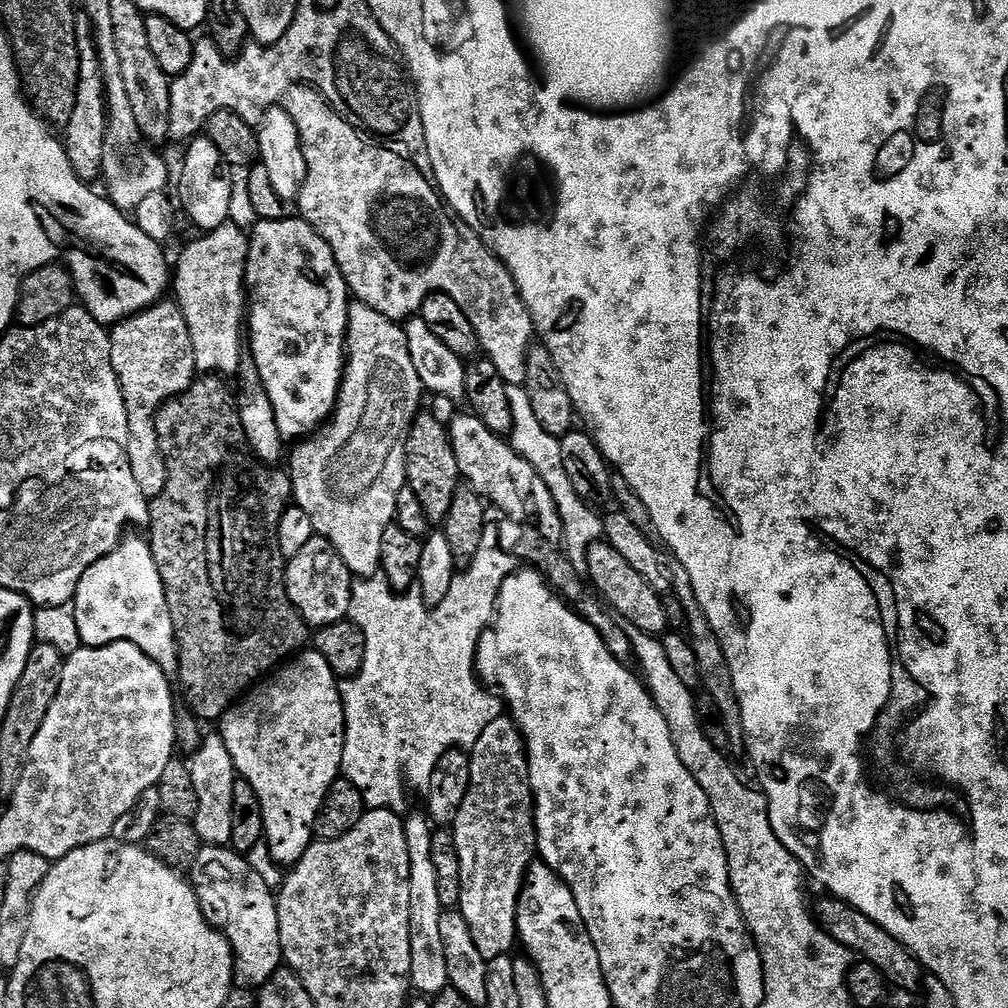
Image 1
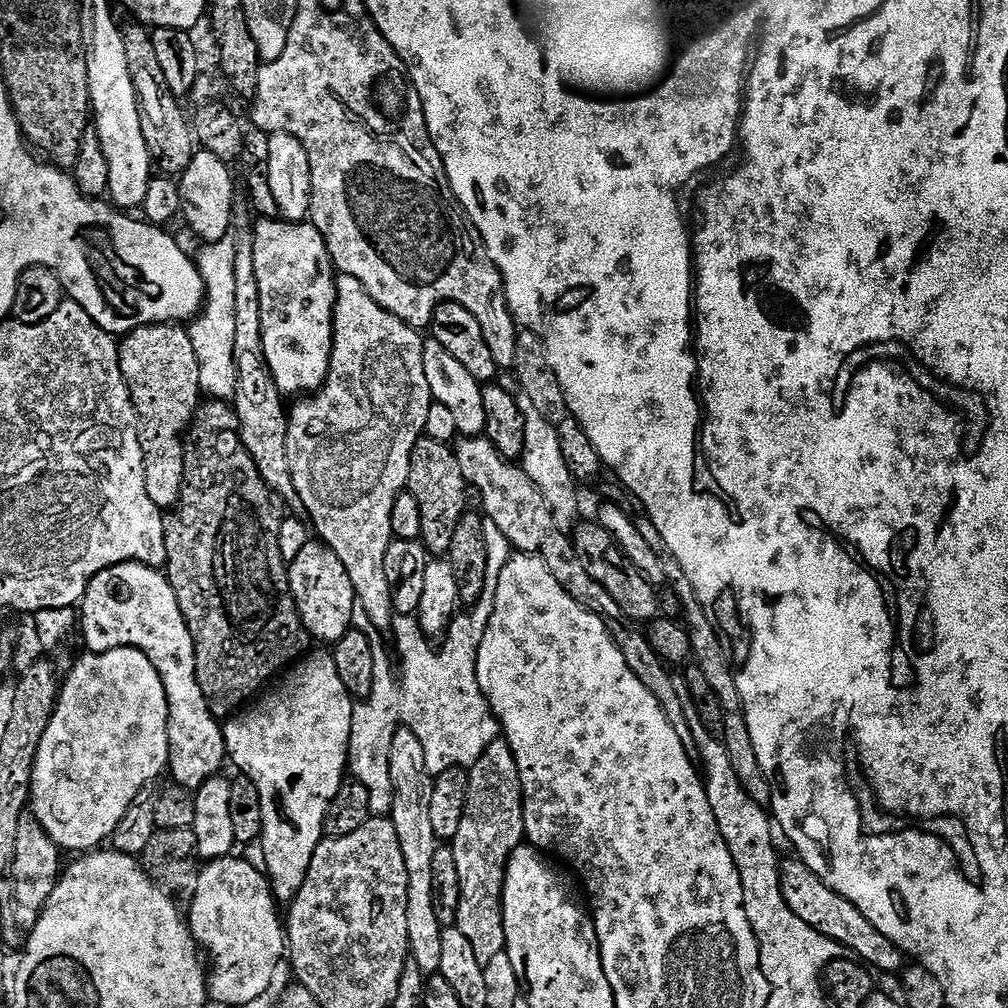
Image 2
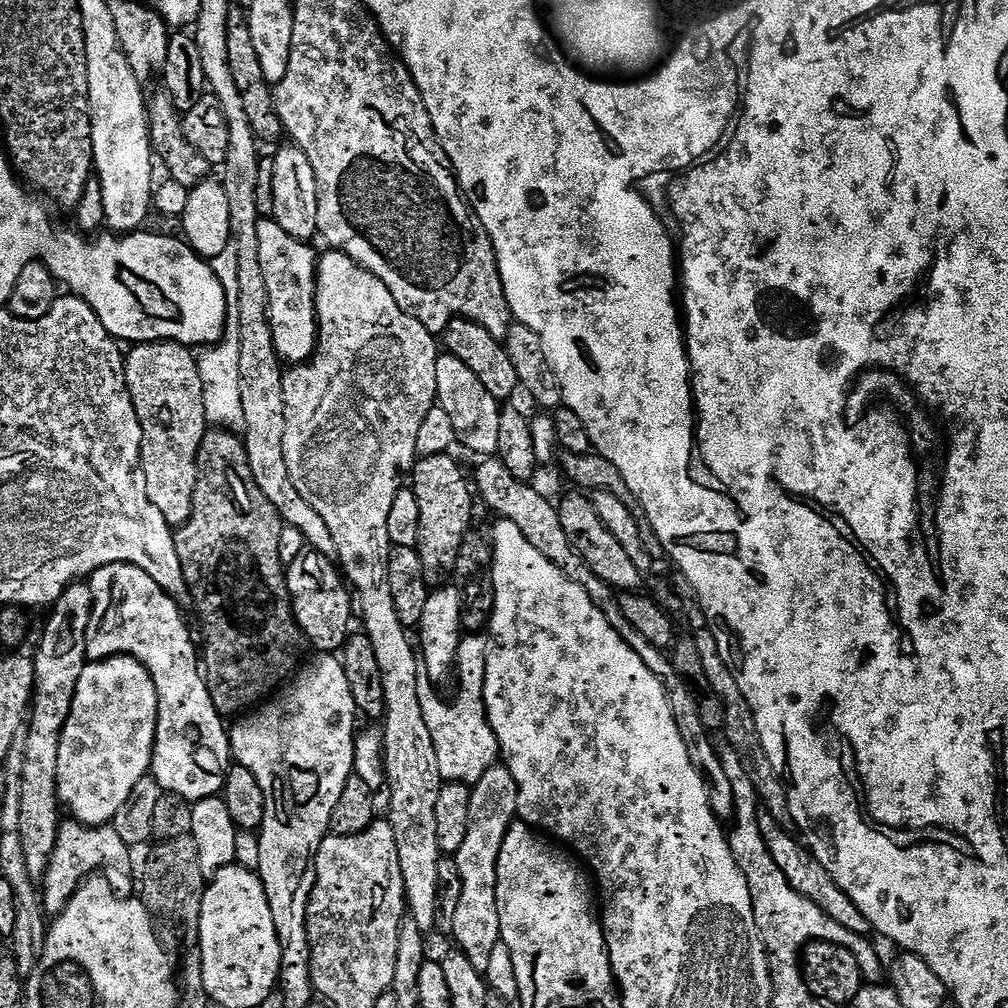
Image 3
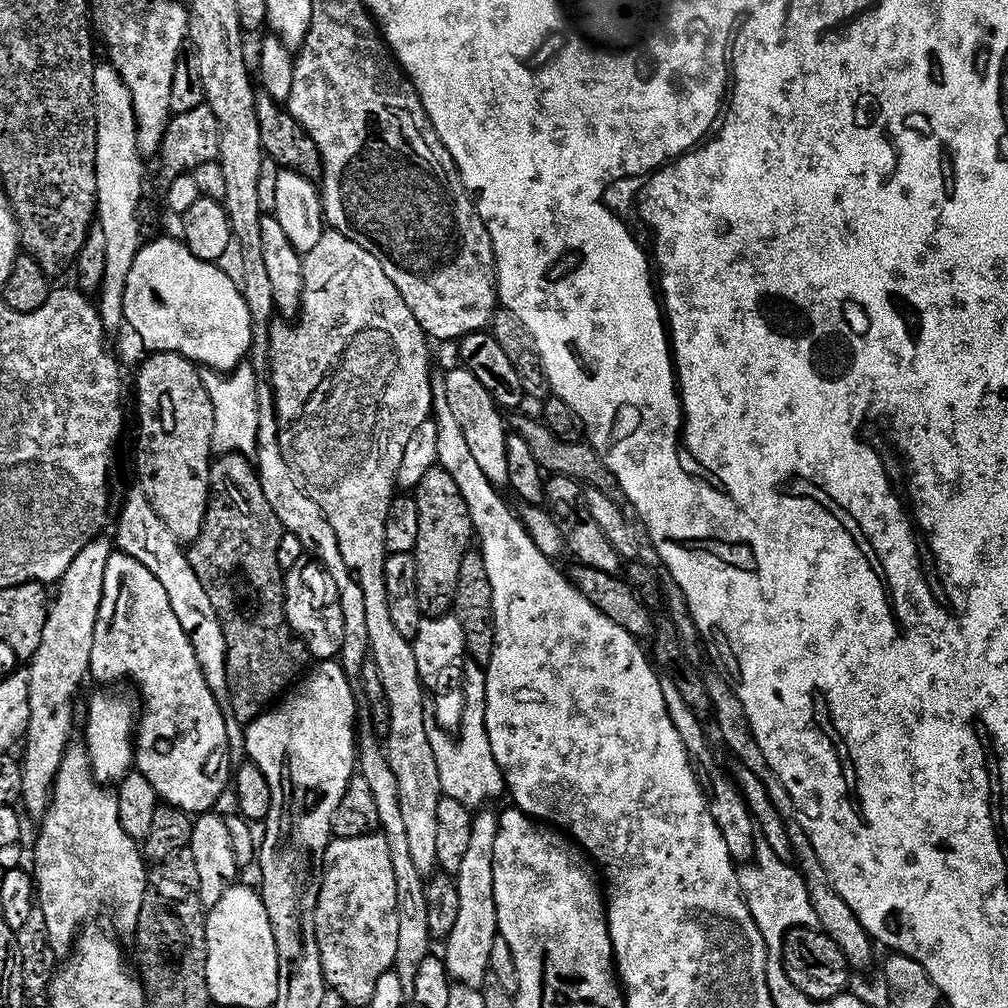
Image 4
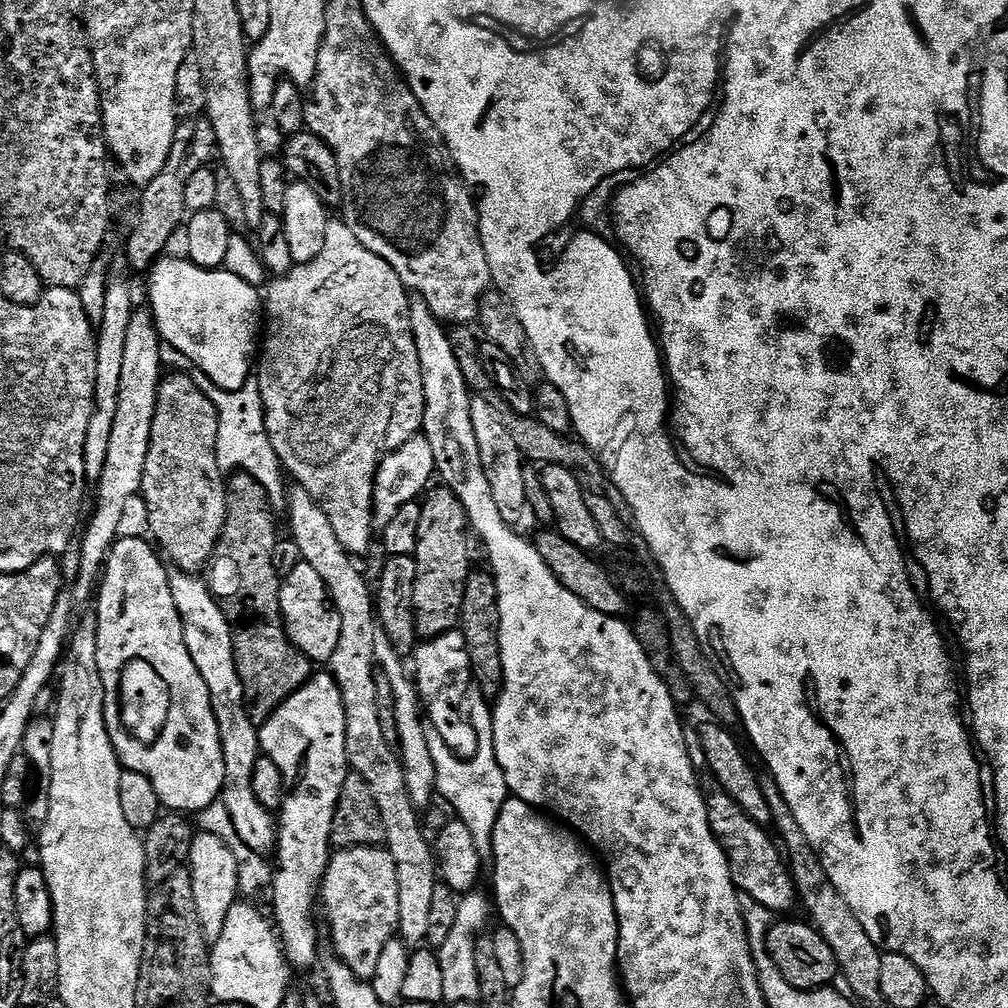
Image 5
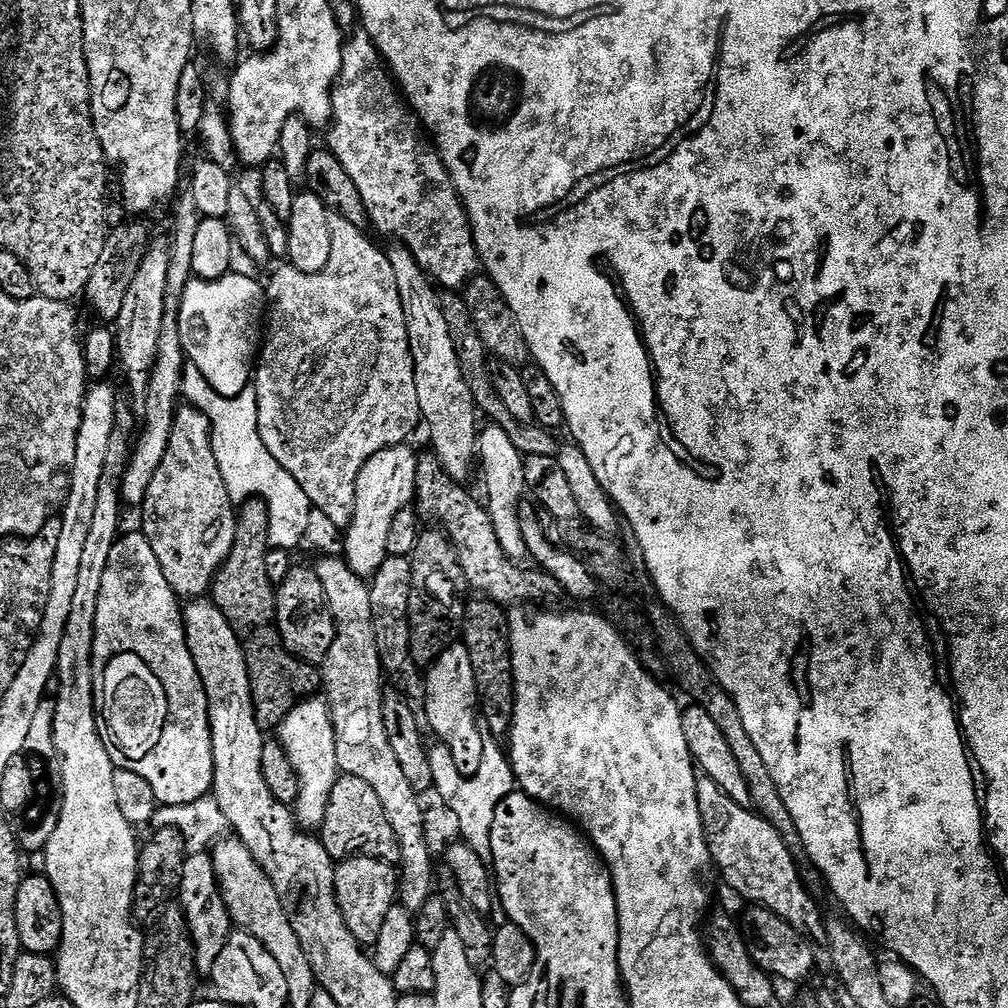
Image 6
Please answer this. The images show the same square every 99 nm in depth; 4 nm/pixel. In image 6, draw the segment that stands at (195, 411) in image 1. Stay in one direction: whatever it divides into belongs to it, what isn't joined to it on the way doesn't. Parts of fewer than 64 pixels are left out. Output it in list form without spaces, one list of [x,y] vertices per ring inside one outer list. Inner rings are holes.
[[[251,499],[239,509],[234,546],[216,577],[214,602],[230,622],[244,651],[256,721],[265,730],[276,730],[290,710],[321,691],[322,672],[317,665],[290,654],[280,637],[280,627],[276,624],[276,588],[268,573],[269,530],[270,518],[263,500]]]

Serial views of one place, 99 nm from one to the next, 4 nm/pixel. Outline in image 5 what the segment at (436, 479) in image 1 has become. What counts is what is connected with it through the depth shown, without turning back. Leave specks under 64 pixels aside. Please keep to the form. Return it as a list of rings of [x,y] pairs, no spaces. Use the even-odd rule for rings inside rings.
[[[443,486],[429,487],[427,496],[428,501],[420,504],[422,519],[418,521],[415,555],[418,578],[414,582],[414,610],[417,637],[433,640],[435,636],[457,631],[468,573],[473,571],[474,564],[468,561],[470,529],[462,502],[458,502],[453,492]]]

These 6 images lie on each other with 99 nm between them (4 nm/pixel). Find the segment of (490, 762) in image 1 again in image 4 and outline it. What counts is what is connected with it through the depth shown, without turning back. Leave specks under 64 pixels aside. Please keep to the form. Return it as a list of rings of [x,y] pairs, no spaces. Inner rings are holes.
[[[480,810],[472,817],[470,847],[462,870],[454,878],[458,886],[458,923],[443,945],[442,959],[448,976],[455,983],[483,989],[490,980],[490,949],[498,934],[498,910],[494,902],[494,842],[498,838],[500,817],[492,810]]]

